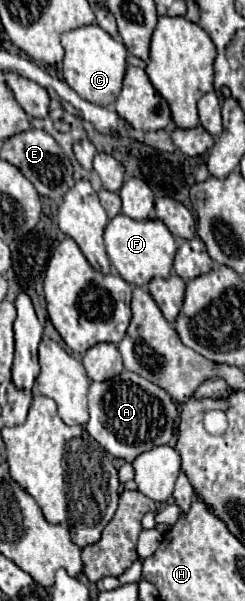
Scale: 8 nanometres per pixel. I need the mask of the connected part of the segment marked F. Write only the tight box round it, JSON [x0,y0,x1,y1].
[104,214,176,286]

